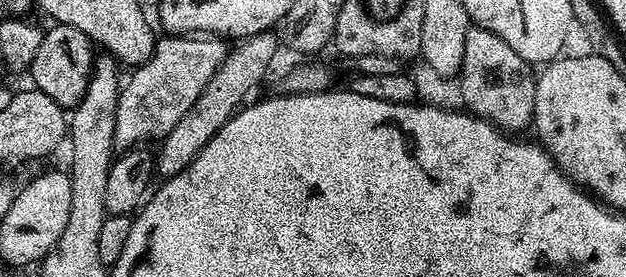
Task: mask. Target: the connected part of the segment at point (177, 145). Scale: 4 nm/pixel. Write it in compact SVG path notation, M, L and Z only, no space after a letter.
M252 34L238 45L241 46L238 50L232 49L226 53L225 63L218 68L215 76L211 76L207 88L203 88L199 100L195 100L191 112L187 112L187 116L183 116L183 120L179 120L179 124L175 124L173 131L160 143L161 154L159 150L155 158L155 170L162 179L173 178L183 172L191 160L195 160L197 153L209 143L211 136L215 136L215 132L219 132L219 128L223 128L223 124L227 124L227 120L237 113L246 101L244 98L264 80L277 54L277 38L274 34Z

